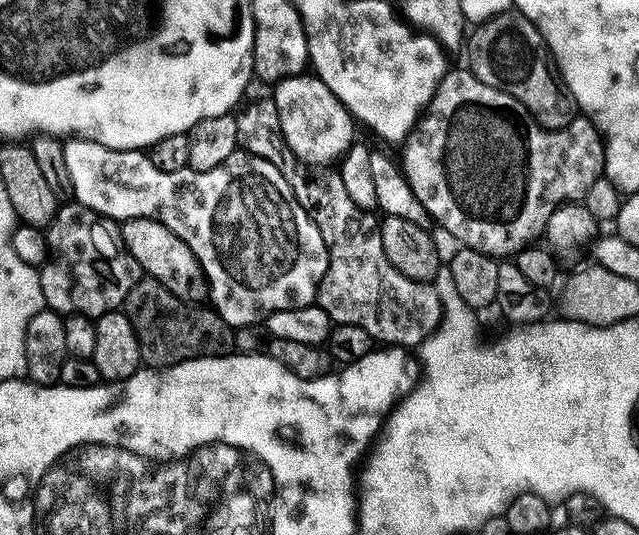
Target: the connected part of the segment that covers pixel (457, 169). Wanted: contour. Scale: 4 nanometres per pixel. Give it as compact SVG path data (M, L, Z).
M465 67L462 68L456 69L455 72L454 69L447 71L429 106L428 113L422 118L417 130L411 132L405 141L406 153L400 156L402 171L405 172L416 198L420 198L424 210L430 215L431 221L435 225L439 224L448 235L455 236L461 247L480 250L495 258L510 258L545 231L548 218L552 218L552 210L556 210L565 202L574 202L585 197L588 186L592 186L592 182L600 179L606 167L604 137L595 124L582 114L575 116L574 121L563 128L545 128L534 121L533 114L519 100L512 98L512 94L504 94L504 90L496 90L488 86L488 82L480 82L480 78L476 78L473 72Z

